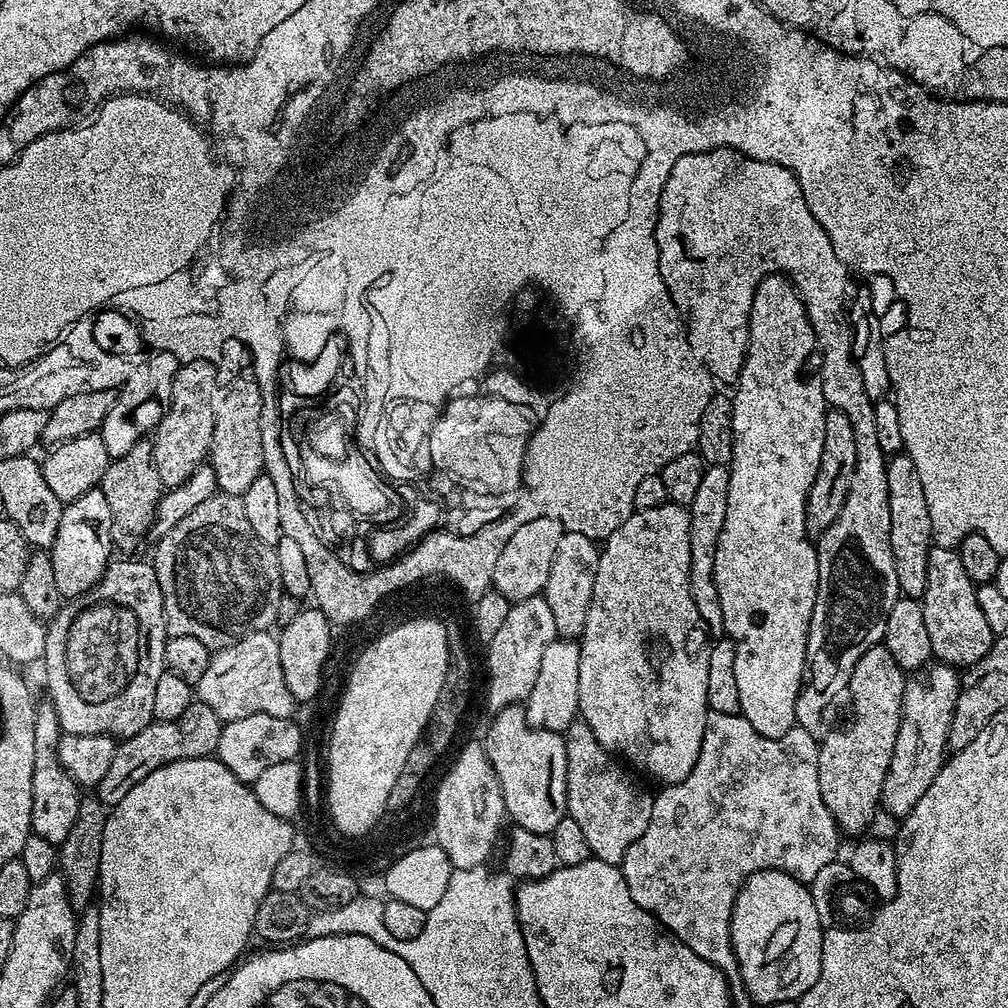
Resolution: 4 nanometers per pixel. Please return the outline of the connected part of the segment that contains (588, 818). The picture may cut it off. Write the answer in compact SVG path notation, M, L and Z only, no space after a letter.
M584 720L573 721L563 737L566 742L566 814L578 822L595 859L623 865L626 850L630 850L630 846L646 834L646 826L650 826L653 793L636 784L637 777L600 745Z

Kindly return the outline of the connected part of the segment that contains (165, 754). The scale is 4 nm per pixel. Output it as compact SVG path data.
M199 702L191 703L176 721L153 719L152 723L146 726L146 730L121 739L117 743L114 762L110 762L102 782L96 785L95 795L104 805L115 806L118 802L122 802L122 798L126 798L126 794L130 794L130 790L134 790L134 786L138 786L138 782L142 782L142 778L154 774L154 770L170 762L182 762L203 756L211 757L218 746L221 727L222 723L217 714Z

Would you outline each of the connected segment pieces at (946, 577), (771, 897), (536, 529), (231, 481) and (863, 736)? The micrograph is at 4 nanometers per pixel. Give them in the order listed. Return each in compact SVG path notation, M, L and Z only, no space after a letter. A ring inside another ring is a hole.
M933 547L927 554L926 590L921 596L923 622L929 635L931 652L939 663L951 664L957 670L967 670L977 664L990 650L994 639L982 610L976 601L977 585L962 567L956 548Z
M762 870L750 874L740 888L732 911L732 949L740 967L739 983L748 991L753 1005L771 1006L774 1002L799 1000L822 970L822 938L826 928L818 918L814 906L812 889L803 880L796 880L789 872L782 870Z
M549 516L534 518L526 522L526 526L518 526L518 530L510 534L510 542L502 546L498 562L494 562L492 588L511 602L541 595L546 586L546 578L550 578L550 566L554 566L554 554L563 533L564 527Z
M245 378L234 390L223 393L216 405L214 438L210 442L207 463L211 464L216 487L226 494L243 497L246 490L264 472L262 454L262 390L255 379Z
M883 643L875 644L858 662L852 671L848 683L847 695L852 695L852 725L845 732L829 731L828 735L819 741L818 754L818 790L822 790L822 802L826 802L826 810L834 818L845 837L860 838L872 824L872 819L878 813L882 782L886 782L886 770L890 766L890 758L894 758L894 742L898 738L898 722L900 707L904 694L906 673L894 662L894 654L885 648Z

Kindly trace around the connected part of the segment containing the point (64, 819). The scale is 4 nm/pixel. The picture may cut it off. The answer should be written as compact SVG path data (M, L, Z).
M37 699L34 714L34 778L32 779L32 809L30 822L32 835L46 838L46 842L61 845L69 837L74 822L77 821L82 789L76 779L64 769L59 758L59 740L64 735L58 722L58 710L54 710L51 700Z

